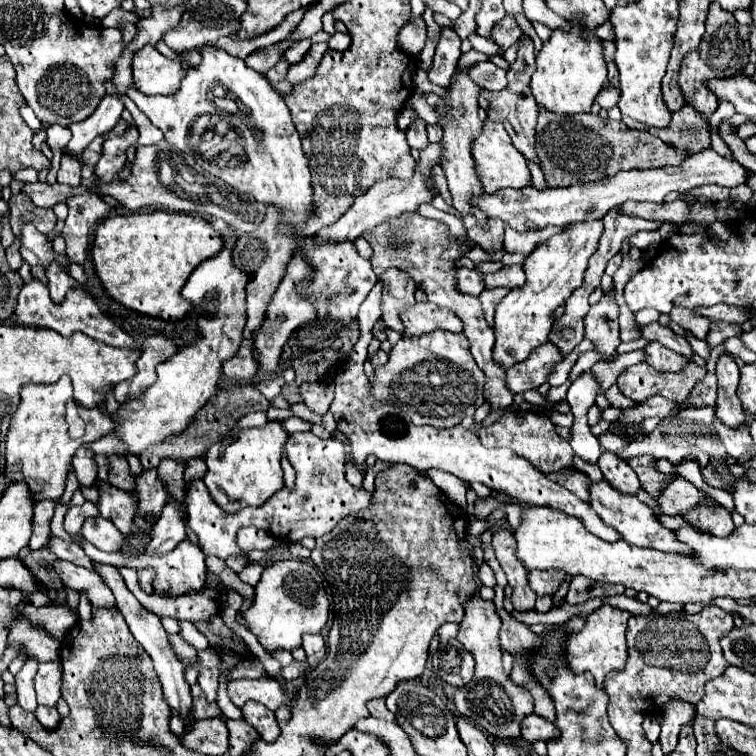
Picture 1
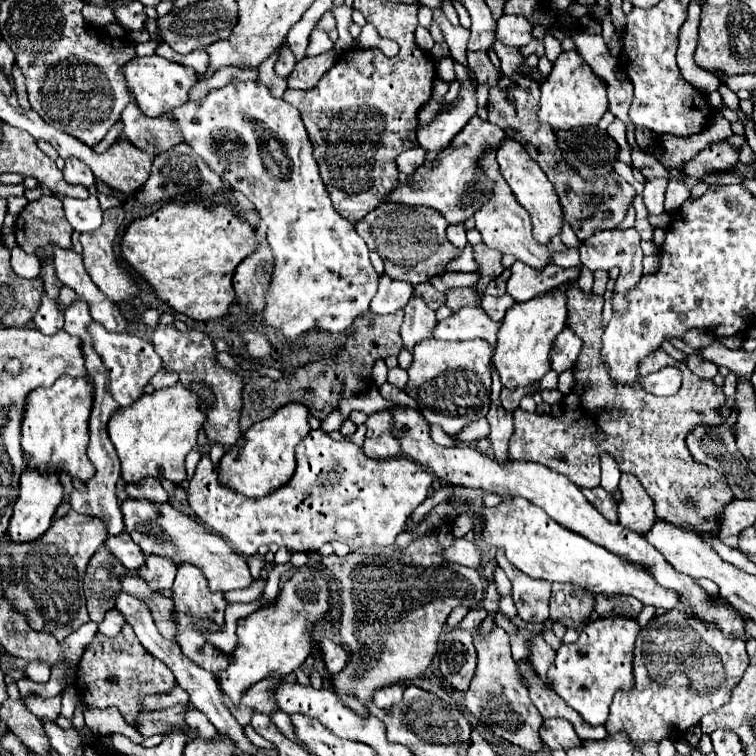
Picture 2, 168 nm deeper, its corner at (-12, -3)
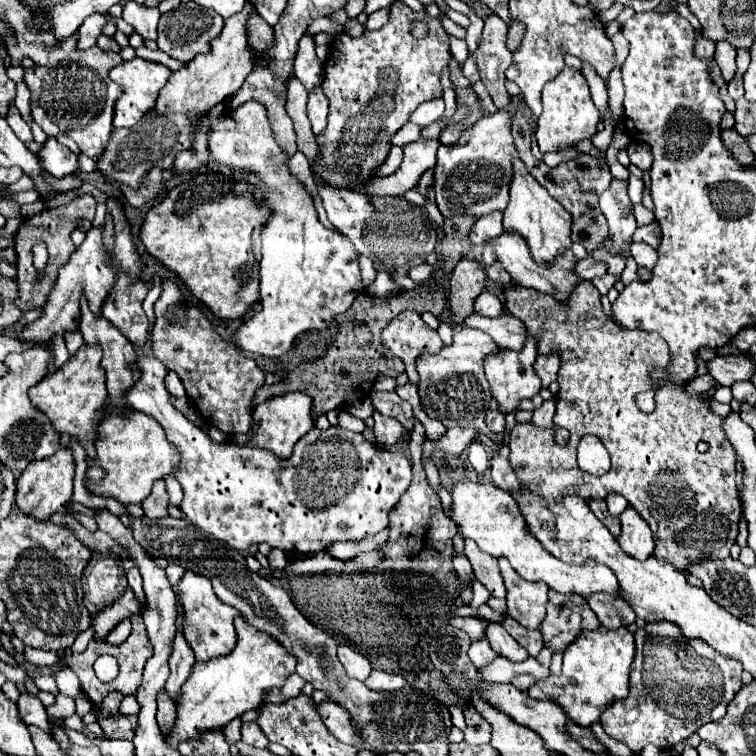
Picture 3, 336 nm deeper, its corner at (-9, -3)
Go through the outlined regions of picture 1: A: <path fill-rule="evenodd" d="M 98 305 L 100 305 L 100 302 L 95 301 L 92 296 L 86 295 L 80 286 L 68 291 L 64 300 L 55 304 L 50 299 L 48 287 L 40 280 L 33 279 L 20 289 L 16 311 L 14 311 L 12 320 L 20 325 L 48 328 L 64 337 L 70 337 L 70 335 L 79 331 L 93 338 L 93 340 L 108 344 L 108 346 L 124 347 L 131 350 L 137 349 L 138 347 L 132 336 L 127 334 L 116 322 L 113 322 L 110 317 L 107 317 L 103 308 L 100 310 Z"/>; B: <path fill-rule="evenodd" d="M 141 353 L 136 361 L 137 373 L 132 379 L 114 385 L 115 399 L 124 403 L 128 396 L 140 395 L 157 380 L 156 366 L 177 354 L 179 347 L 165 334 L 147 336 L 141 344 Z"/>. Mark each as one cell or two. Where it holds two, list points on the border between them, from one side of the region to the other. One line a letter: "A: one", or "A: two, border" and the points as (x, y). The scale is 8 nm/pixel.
A: one
B: one

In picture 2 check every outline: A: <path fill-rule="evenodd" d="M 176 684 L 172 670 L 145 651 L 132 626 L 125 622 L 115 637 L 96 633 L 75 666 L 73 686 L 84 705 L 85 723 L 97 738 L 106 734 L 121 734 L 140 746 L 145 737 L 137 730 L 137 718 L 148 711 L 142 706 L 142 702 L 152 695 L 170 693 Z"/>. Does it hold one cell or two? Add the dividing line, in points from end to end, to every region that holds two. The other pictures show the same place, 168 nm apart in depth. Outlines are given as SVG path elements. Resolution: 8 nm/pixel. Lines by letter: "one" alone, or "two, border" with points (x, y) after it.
A: two, border (84, 707), (86, 705), (101, 709), (114, 707), (129, 724), (136, 727)

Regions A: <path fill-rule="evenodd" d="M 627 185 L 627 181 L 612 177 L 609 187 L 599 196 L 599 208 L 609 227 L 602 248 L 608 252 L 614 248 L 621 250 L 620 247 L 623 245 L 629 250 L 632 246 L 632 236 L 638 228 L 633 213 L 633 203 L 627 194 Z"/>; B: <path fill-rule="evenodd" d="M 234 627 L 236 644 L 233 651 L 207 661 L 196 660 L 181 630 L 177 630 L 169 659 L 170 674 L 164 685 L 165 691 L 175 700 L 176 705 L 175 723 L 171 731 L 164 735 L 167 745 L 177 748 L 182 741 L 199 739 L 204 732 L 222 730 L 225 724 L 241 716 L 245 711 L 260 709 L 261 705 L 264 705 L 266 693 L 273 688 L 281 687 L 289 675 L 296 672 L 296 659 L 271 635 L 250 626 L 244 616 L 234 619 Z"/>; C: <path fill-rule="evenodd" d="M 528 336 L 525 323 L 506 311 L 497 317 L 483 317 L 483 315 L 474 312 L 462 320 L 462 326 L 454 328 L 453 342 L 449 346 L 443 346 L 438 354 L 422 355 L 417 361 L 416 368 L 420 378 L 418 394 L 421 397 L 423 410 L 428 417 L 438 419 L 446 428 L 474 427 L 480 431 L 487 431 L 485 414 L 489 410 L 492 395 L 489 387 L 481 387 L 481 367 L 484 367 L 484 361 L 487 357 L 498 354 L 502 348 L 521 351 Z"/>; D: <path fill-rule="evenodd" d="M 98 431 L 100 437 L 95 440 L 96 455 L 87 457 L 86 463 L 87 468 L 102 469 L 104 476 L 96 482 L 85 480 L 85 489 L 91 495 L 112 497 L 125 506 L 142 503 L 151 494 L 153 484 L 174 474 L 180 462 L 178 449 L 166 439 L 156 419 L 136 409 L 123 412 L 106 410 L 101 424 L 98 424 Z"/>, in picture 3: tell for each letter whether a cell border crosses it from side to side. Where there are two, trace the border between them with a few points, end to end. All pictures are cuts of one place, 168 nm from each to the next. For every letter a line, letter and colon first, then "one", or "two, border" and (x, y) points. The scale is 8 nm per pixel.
A: one
B: two, border (196, 660), (191, 672), (180, 687), (176, 700)
C: two, border (462, 326), (479, 328), (501, 348)
D: one

